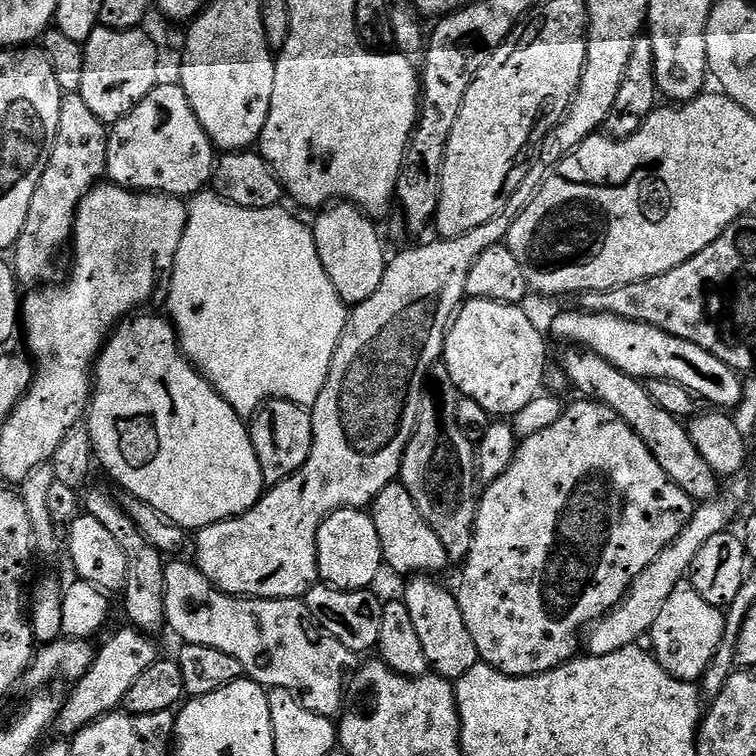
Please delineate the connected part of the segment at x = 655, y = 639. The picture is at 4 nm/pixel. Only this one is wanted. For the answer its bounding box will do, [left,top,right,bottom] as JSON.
[650,582,725,681]

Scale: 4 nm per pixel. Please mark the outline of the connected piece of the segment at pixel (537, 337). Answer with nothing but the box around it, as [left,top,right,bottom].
[443,300,550,418]

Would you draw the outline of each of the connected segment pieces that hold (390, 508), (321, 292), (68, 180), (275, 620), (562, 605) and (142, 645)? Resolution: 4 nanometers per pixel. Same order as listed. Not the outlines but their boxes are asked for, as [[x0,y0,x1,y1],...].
[[370,482,450,578],[166,190,350,418],[14,94,108,286],[164,558,350,717],[455,398,694,676],[54,626,158,738]]

